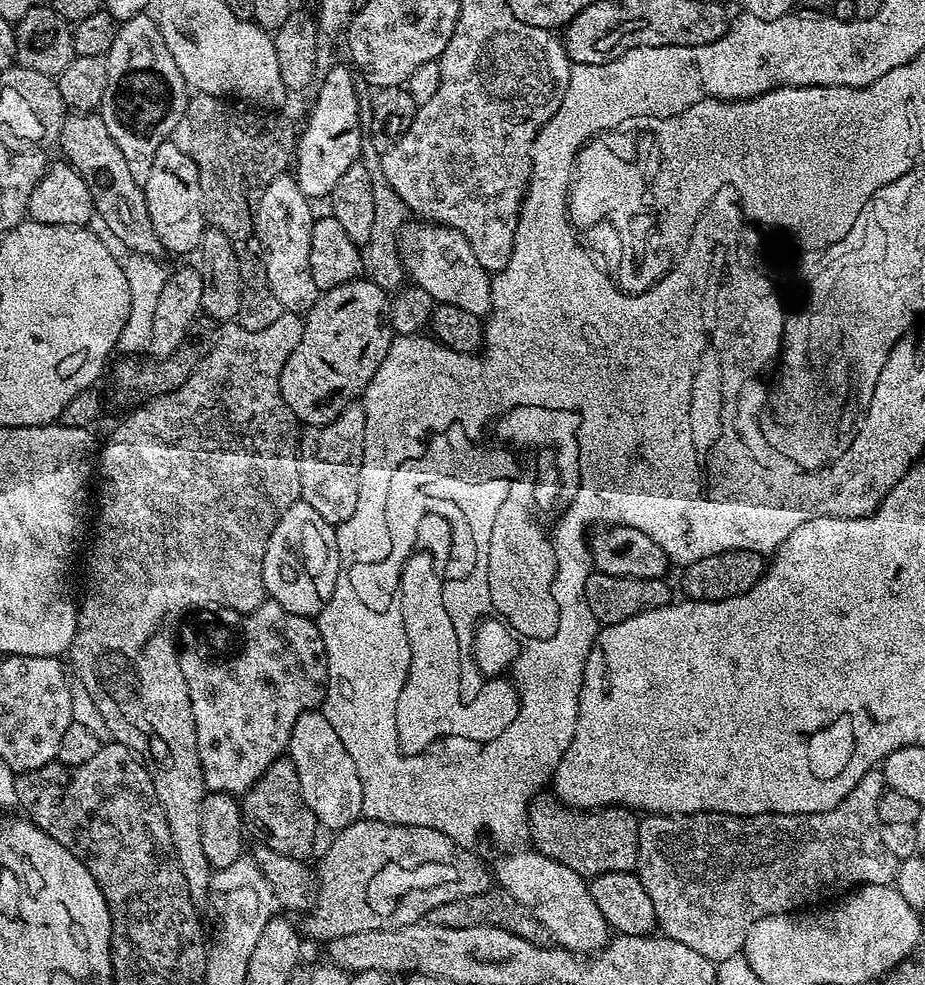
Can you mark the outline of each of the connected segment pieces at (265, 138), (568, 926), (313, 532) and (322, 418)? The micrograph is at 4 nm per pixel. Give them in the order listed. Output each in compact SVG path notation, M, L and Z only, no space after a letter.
M203 94L189 99L186 113L191 127L192 160L198 166L198 182L202 186L205 221L222 230L222 234L230 238L234 254L238 254L242 306L238 306L235 323L246 330L263 330L285 312L268 285L264 257L254 226L256 207L266 186L289 171L296 154L297 125L292 125L290 117L280 115L284 114L272 110L245 110L227 99Z
M516 850L511 854L504 854L500 861L497 862L496 868L494 864L494 880L503 891L508 892L514 898L518 898L518 902L522 902L522 906L526 906L526 910L530 910L534 914L534 918L538 918L538 922L542 922L542 926L546 926L546 930L550 930L553 941L561 948L569 948L572 952L581 954L595 954L608 943L610 939L610 929L606 918L602 916L602 910L598 910L598 902L594 902L592 890L589 881L585 877L579 876L574 870L570 870L570 866L562 866L562 862L554 862L550 858L546 858L542 853L535 850Z
M297 500L282 518L278 518L278 526L274 526L274 534L270 534L262 566L265 593L290 614L316 618L332 601L339 569L336 528L306 501Z
M367 278L351 280L317 295L314 306L304 316L302 338L298 346L294 346L294 354L286 358L286 366L282 366L280 375L282 398L301 425L333 423L345 407L363 397L364 389L370 378L374 378L378 366L382 366L382 358L386 358L386 350L390 350L394 339L394 331L389 324L389 301L389 293Z

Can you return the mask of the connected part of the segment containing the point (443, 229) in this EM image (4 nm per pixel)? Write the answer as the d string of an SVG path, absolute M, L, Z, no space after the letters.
M416 222L420 224L405 223L398 233L400 255L404 262L407 275L411 283L426 290L436 304L449 303L466 310L481 318L487 317L492 303L490 294L492 284L490 274L480 265L478 258L474 258L474 250L470 250L470 242L458 230L447 228L445 224L435 222Z

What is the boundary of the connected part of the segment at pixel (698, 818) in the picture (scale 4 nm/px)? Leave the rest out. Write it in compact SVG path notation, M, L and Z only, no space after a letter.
M873 770L867 772L860 779L858 786L854 786L854 790L850 790L850 794L846 794L846 798L842 798L842 802L838 802L838 806L818 814L791 816L790 814L767 812L757 816L731 816L721 812L696 812L692 816L645 815L640 820L638 862L635 871L639 875L642 886L646 886L646 894L650 894L650 902L654 902L654 914L659 931L670 937L671 940L682 942L682 946L690 946L690 950L698 950L698 954L702 954L708 960L719 962L731 956L741 955L744 939L748 937L750 926L754 926L754 922L758 922L762 918L783 912L804 910L809 906L831 901L833 898L839 898L862 887L863 884L891 885L896 879L896 871L900 868L900 861L894 854L890 854L890 850L886 850L886 846L882 842L878 804L885 790L883 775L879 771Z

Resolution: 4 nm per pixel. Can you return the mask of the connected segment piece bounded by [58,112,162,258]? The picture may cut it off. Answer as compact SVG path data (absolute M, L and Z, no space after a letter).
M78 112L69 115L60 131L58 148L64 151L63 159L78 174L82 174L82 182L86 182L86 190L90 190L92 207L98 220L108 227L108 232L129 253L143 253L151 257L159 257L162 249L158 242L158 234L154 234L154 225L150 223L150 210L146 210L144 189L130 174L126 166L126 158L122 158L122 150L118 150L118 142L110 138L110 130L106 130L106 122L96 112Z

